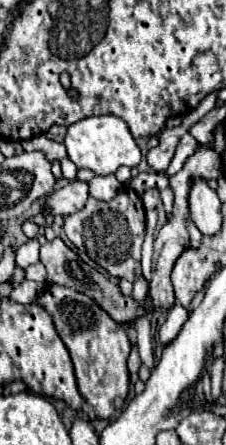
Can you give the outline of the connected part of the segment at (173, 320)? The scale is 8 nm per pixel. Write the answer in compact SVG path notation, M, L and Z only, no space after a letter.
M175 304L175 306L169 310L165 324L159 328L159 340L161 340L163 346L169 344L169 342L179 334L179 330L181 330L181 326L187 322L187 318L189 318L189 310L183 308L181 304Z

